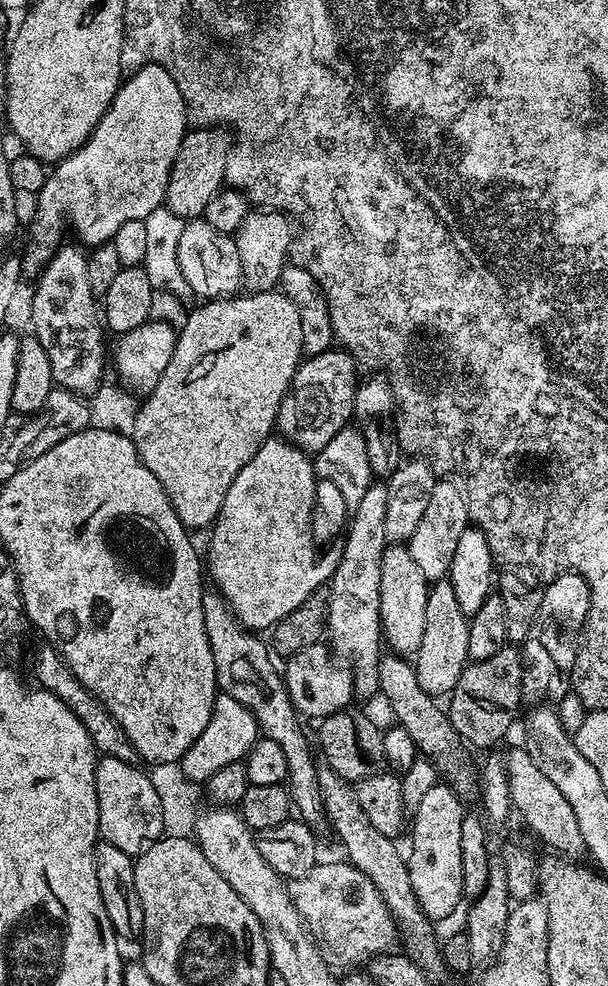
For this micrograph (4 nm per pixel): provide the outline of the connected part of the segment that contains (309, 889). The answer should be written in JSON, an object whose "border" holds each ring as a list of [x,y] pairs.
{"border":[[[318,862],[301,880],[290,884],[292,901],[304,919],[308,931],[316,939],[322,958],[334,970],[352,970],[367,965],[373,956],[393,951],[398,940],[396,919],[390,914],[382,894],[362,870],[347,862],[324,864]]]}

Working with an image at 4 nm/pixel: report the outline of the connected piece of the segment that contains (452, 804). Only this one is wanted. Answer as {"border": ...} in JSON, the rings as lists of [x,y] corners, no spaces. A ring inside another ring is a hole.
{"border":[[[438,782],[418,802],[410,820],[412,849],[407,849],[406,859],[410,886],[414,886],[416,901],[428,919],[433,922],[444,920],[465,899],[462,886],[462,822],[466,809],[460,805],[456,792]]]}

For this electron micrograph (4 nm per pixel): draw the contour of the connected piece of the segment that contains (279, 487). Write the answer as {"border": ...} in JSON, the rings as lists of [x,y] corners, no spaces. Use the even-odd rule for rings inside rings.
{"border":[[[269,438],[262,442],[258,454],[238,470],[222,510],[211,525],[212,541],[206,552],[206,572],[224,595],[227,607],[233,616],[249,630],[271,629],[279,620],[286,618],[290,610],[298,610],[310,594],[325,587],[336,569],[337,553],[324,552],[312,537],[312,511],[315,508],[315,486],[317,477],[313,468],[313,457],[295,448],[283,438]]]}

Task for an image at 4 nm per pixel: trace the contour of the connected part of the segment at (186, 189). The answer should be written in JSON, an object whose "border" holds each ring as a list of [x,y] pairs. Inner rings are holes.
{"border":[[[196,126],[185,131],[182,146],[178,146],[178,154],[174,158],[166,186],[164,204],[185,222],[203,217],[206,206],[210,206],[210,198],[214,198],[214,194],[225,187],[224,171],[230,140],[223,134],[216,126]]]}

